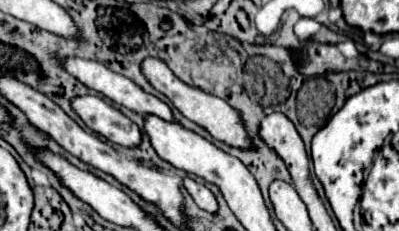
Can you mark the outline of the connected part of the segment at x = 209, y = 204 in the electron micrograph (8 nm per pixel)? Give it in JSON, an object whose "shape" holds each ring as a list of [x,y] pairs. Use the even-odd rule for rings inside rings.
{"shape":[[[184,177],[182,181],[184,181],[186,191],[192,195],[192,199],[196,201],[198,207],[202,207],[202,209],[208,211],[208,213],[216,213],[216,211],[218,211],[218,203],[216,203],[214,195],[210,193],[210,189],[206,189],[202,183],[196,183],[196,181],[190,179],[190,177]]]}

